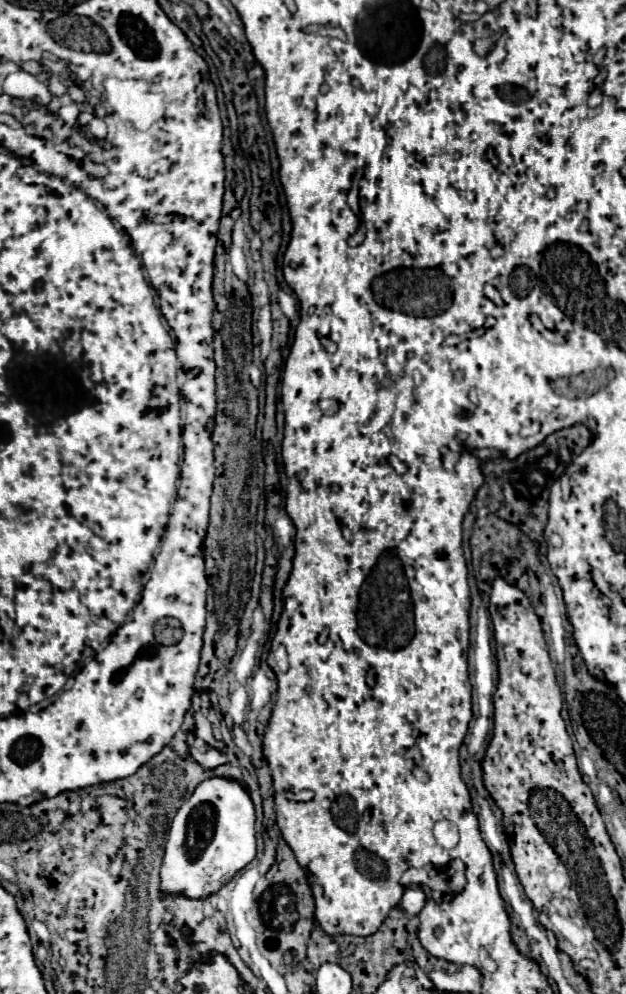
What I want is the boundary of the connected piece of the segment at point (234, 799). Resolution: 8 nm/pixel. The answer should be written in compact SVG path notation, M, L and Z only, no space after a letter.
M208 778L196 786L192 796L180 806L176 812L170 832L168 832L168 842L166 842L166 856L162 862L160 878L162 878L162 890L176 894L182 892L188 898L206 898L214 892L218 892L226 882L232 880L232 876L242 870L246 864L250 864L256 856L256 814L254 814L254 804L246 788L230 778Z

